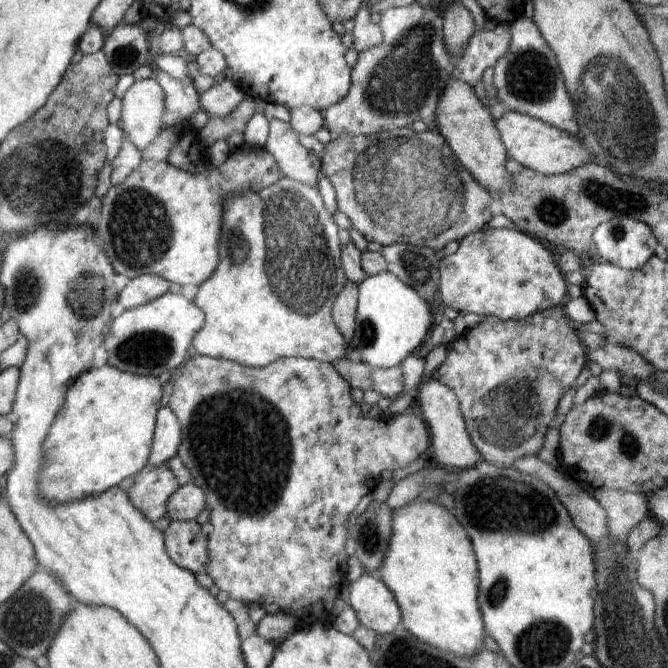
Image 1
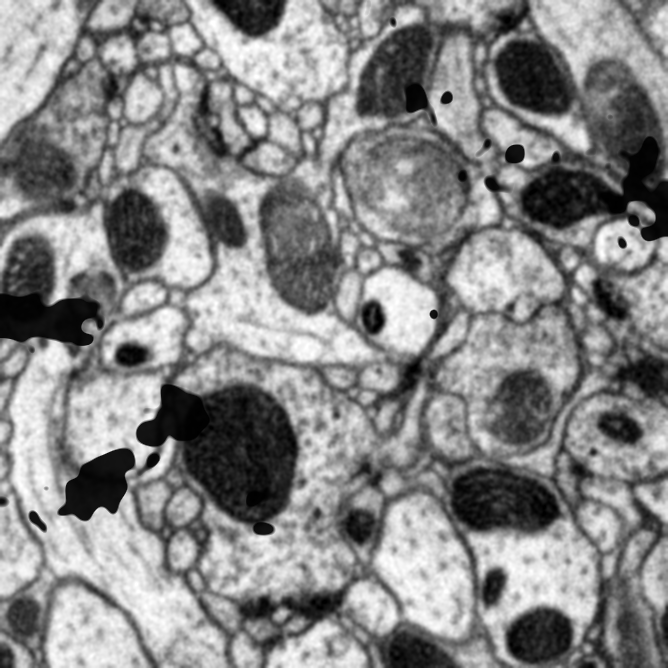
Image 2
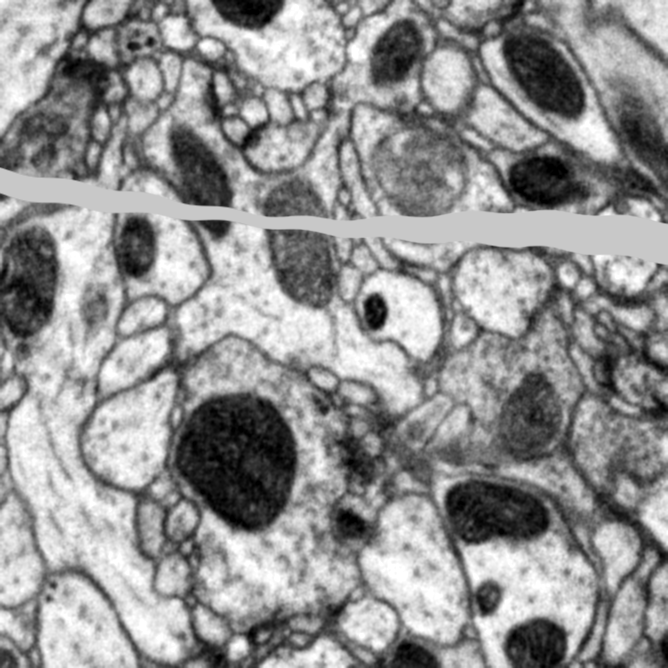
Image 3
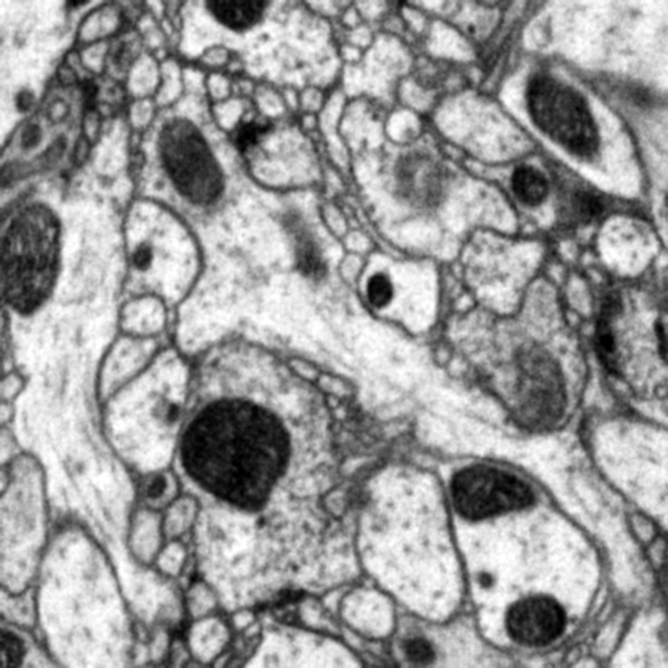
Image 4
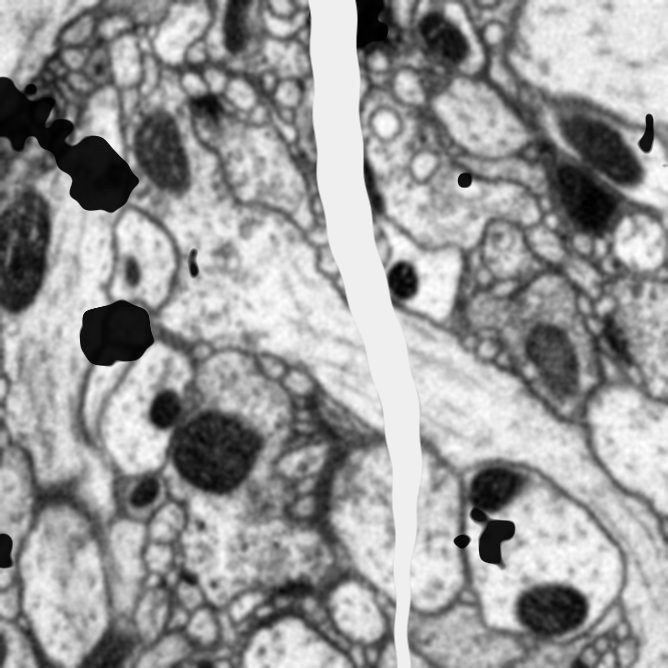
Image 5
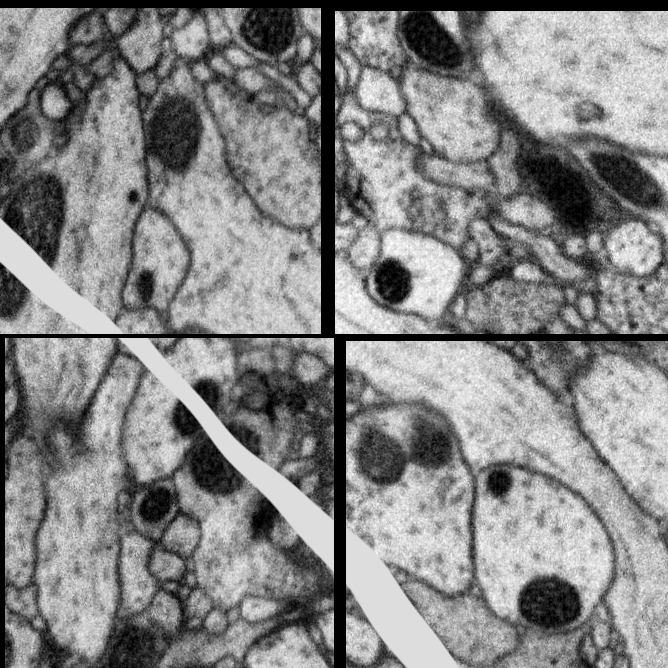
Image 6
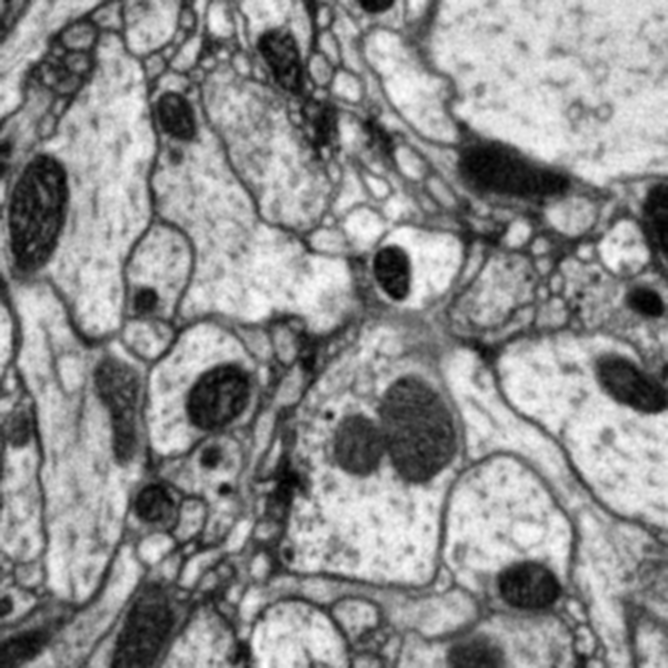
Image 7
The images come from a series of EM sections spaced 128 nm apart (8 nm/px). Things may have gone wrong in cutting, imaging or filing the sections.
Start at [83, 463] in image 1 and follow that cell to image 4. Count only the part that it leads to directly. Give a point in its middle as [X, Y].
[142, 422]

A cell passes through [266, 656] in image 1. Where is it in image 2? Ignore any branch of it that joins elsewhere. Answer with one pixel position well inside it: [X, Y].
[247, 656]

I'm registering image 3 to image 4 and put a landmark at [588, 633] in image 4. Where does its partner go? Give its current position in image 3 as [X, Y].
[586, 653]

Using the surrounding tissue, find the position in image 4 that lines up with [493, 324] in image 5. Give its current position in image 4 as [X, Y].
[474, 326]

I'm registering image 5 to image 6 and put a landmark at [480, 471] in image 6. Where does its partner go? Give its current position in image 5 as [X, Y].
[473, 475]

